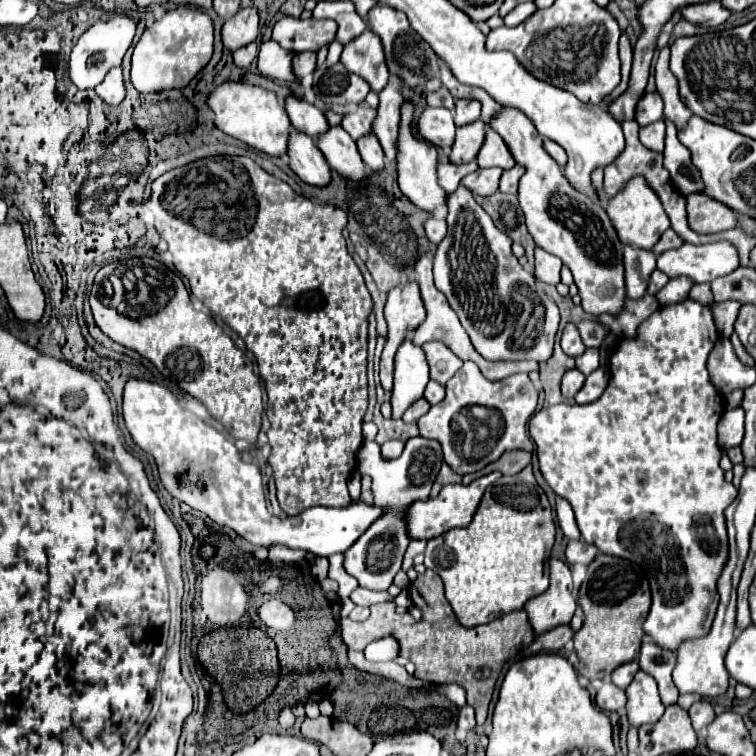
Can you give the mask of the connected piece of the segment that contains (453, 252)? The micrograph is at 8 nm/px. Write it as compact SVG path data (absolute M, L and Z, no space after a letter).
M460 186L456 192L448 196L448 234L438 244L434 254L434 282L436 288L448 298L452 310L458 314L474 348L486 360L544 362L552 356L554 336L560 322L558 306L546 294L542 294L544 320L538 326L534 342L528 348L512 346L520 306L514 304L510 292L514 284L534 286L534 278L530 278L526 270L518 264L510 246L512 240L494 226L492 218L474 200L472 192Z

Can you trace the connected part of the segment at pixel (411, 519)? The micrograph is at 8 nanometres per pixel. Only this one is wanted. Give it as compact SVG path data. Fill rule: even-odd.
M498 471L488 474L488 476L482 476L474 482L470 482L468 486L464 484L446 484L440 494L436 498L430 498L426 502L416 502L410 506L408 510L408 534L410 538L424 538L424 540L430 540L434 536L440 536L452 528L464 528L470 524L480 500L482 500L482 494L488 486L493 485L502 474Z

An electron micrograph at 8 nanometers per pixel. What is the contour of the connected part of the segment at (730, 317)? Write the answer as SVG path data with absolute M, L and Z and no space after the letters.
M728 300L716 306L711 306L716 328L722 337L729 338L734 332L734 323L742 304L734 300Z

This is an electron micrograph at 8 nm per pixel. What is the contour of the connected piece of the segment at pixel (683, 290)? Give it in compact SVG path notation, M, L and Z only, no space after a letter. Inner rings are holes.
M678 276L678 278L672 278L658 294L656 294L656 300L660 306L670 306L670 304L678 304L682 300L688 298L688 292L690 292L690 286L692 286L692 280L686 278L686 276Z

